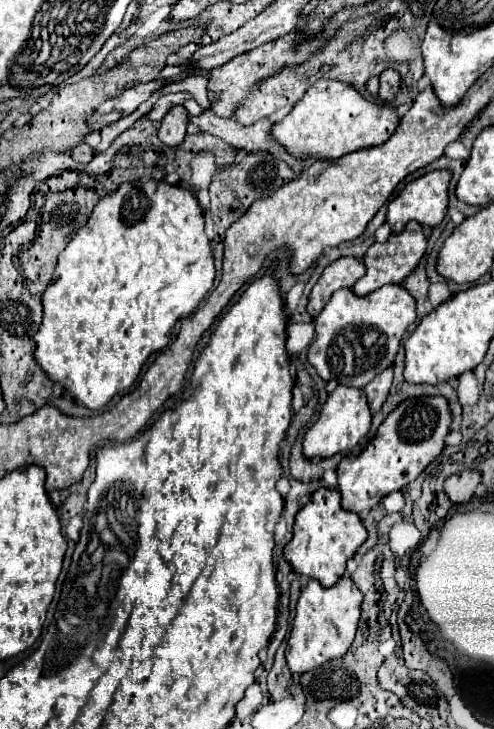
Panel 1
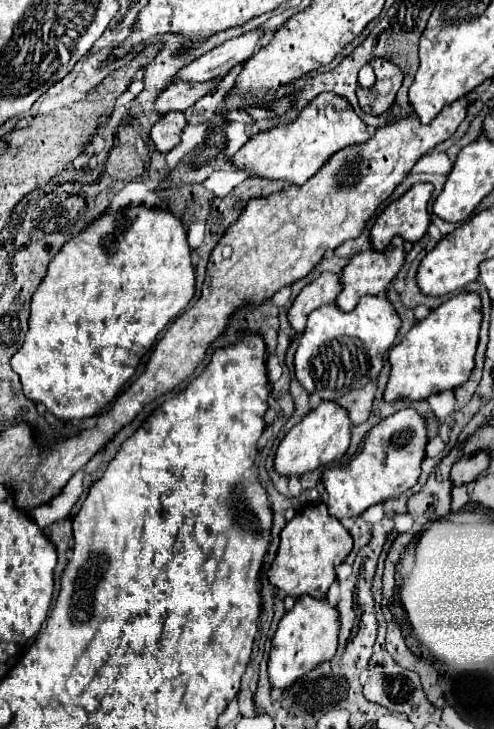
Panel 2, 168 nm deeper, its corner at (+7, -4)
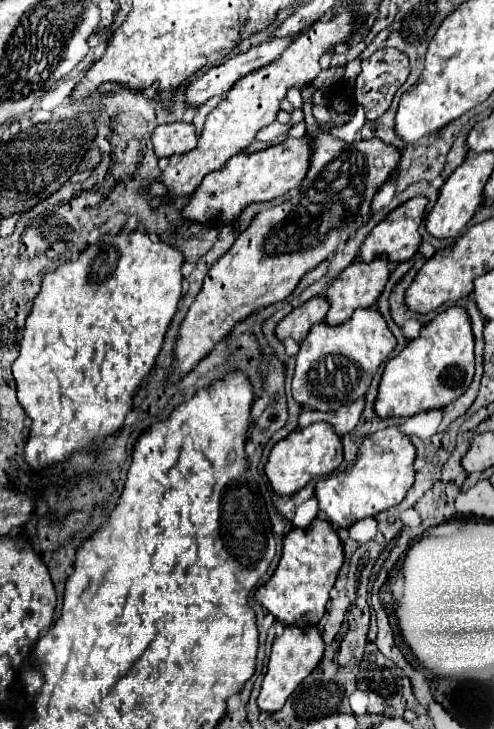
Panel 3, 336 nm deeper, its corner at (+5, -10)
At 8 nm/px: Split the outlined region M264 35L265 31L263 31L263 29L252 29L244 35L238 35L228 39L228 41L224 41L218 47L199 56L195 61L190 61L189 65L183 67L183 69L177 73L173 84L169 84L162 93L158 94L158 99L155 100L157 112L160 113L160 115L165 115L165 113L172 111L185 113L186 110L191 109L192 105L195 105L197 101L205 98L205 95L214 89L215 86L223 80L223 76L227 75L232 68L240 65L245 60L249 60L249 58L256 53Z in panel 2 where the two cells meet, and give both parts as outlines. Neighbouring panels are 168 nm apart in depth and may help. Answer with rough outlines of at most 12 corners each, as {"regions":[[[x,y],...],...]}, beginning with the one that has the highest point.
{"regions":[[[263,29],[224,41],[189,65],[174,80],[201,83],[225,76],[249,60]],[[223,76],[201,83],[174,80],[155,100],[160,115],[185,113]]]}

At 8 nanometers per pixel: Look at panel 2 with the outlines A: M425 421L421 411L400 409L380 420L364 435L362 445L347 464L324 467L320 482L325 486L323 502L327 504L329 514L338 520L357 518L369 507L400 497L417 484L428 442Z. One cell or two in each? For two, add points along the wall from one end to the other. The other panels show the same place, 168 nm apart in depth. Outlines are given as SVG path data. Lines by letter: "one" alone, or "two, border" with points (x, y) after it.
A: one

